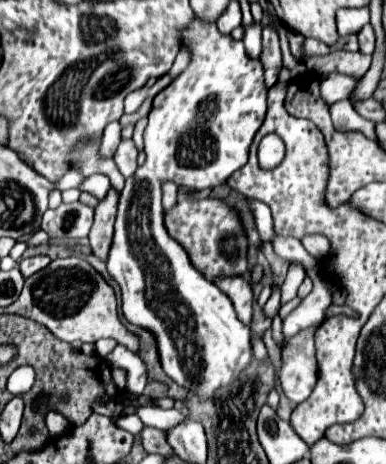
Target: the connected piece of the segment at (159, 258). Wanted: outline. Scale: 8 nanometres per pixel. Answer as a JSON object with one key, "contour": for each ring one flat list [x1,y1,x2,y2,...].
{"contour":[[194,18,194,22,186,26,186,32,182,32,180,44,188,48,190,64,152,102,148,126,144,130,144,152,148,158,144,166,140,166,136,174,126,180,126,186,120,192,114,242,106,264,110,276,120,286,122,300,130,300,130,324,154,334,162,370,180,386,194,390,200,400,208,400,220,386,232,384,234,378,238,378,238,374,252,360,250,328,236,318,230,298,216,284,210,284,190,264,184,248,168,236,162,220,164,212,160,188,164,180,172,180,176,184,204,190,208,186,226,182,232,172,240,170,248,162,252,138,264,122,268,90,264,86,262,62,252,60,246,54,242,42,222,34,216,28,216,22]]}

